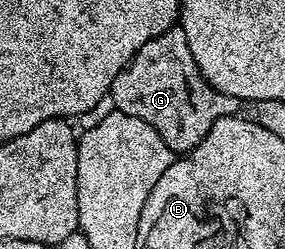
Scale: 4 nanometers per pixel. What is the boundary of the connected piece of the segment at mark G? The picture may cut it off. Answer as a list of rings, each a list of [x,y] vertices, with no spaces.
[[[181,26],[164,30],[164,34],[144,42],[124,70],[116,74],[109,97],[115,109],[148,122],[175,154],[193,152],[214,122],[235,115],[240,108],[238,99],[217,92],[200,74]]]

